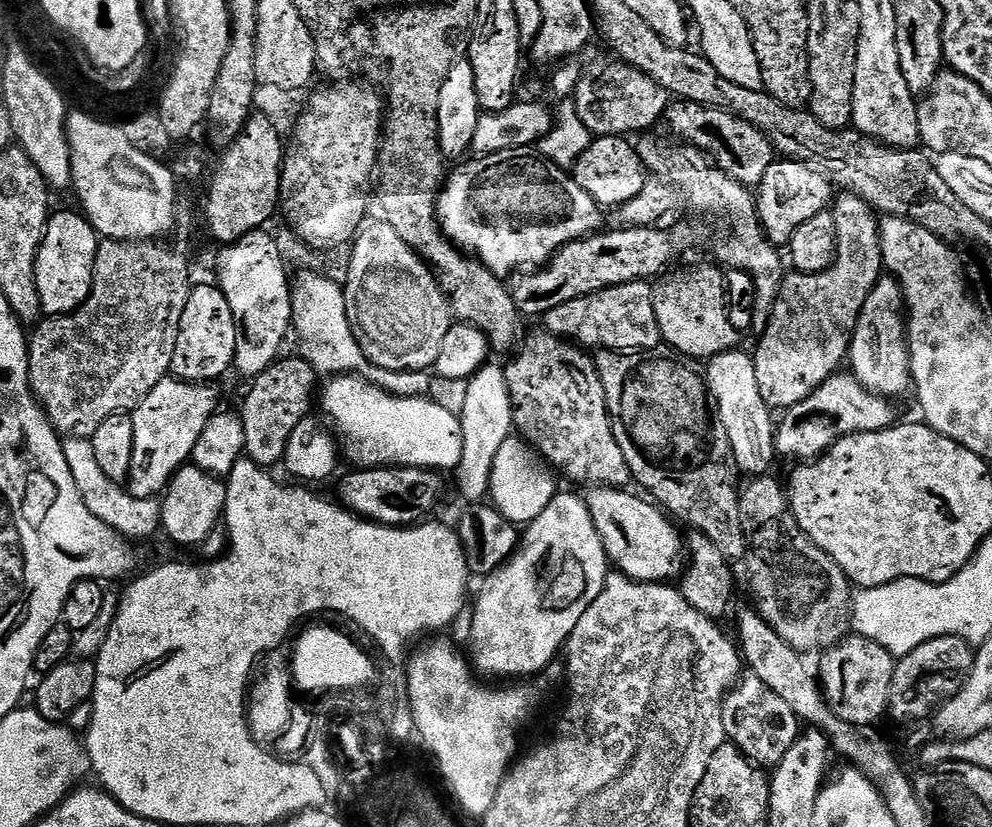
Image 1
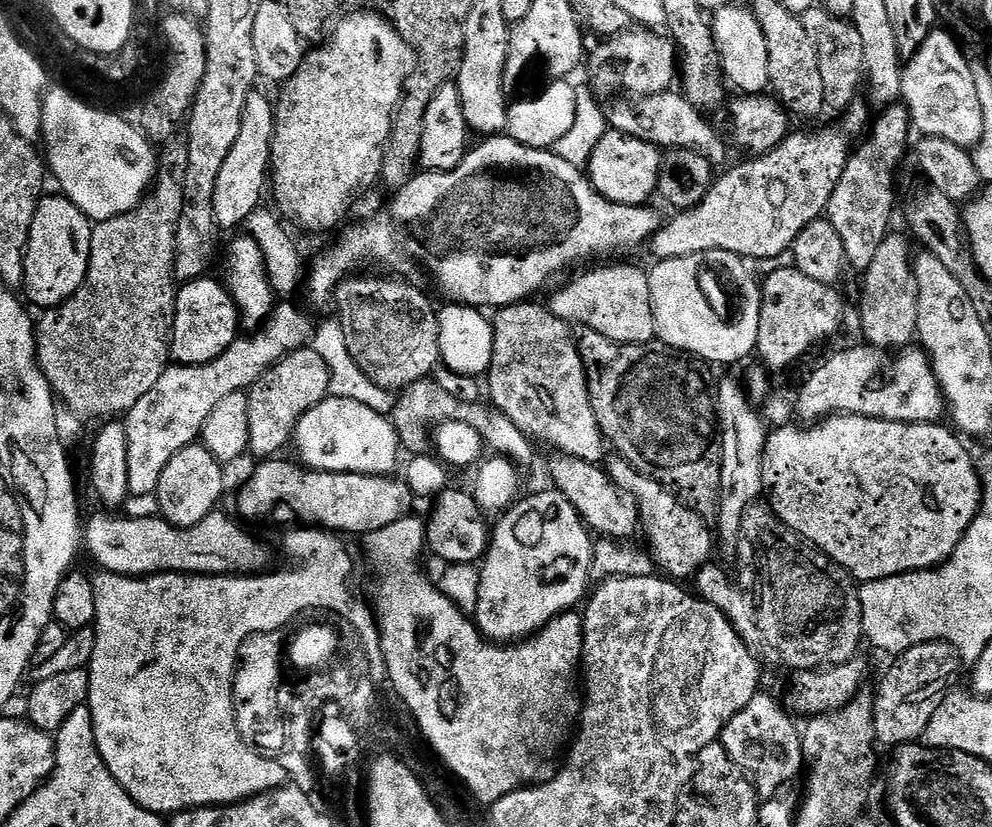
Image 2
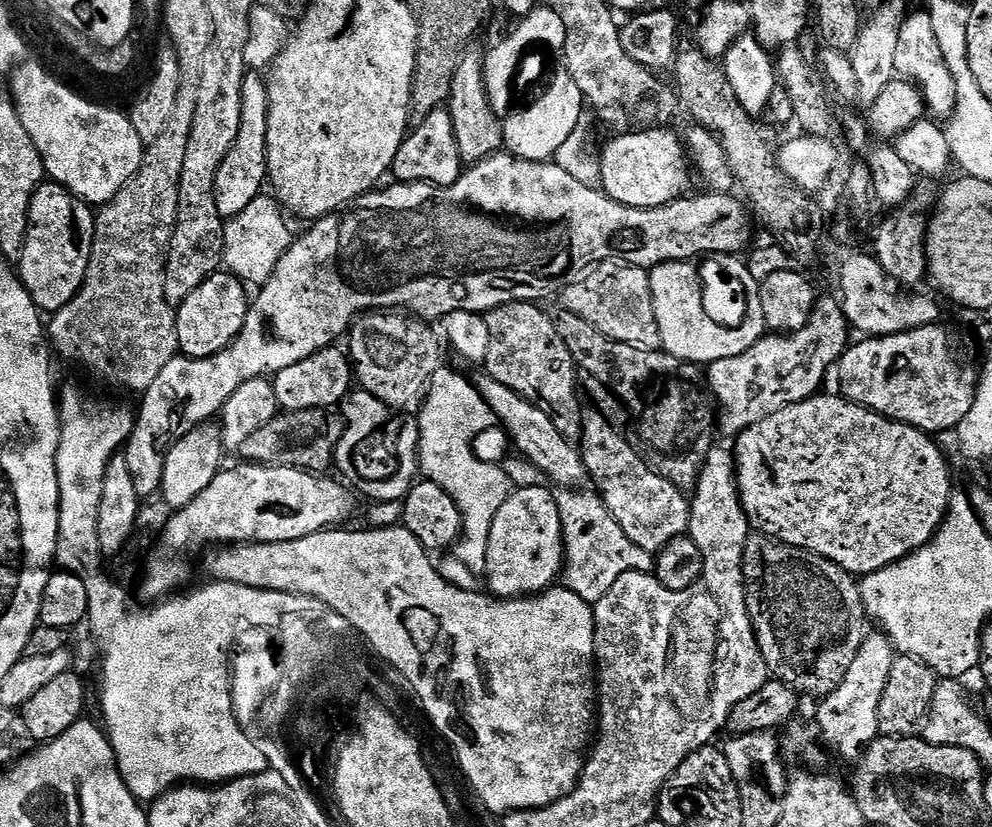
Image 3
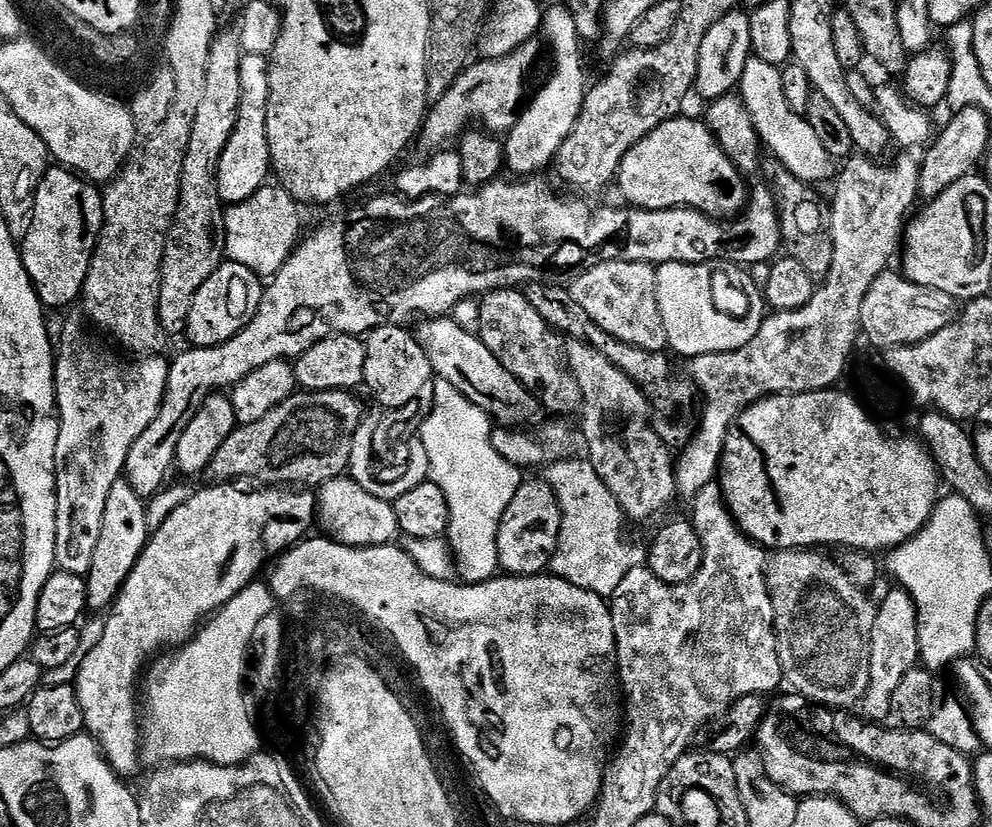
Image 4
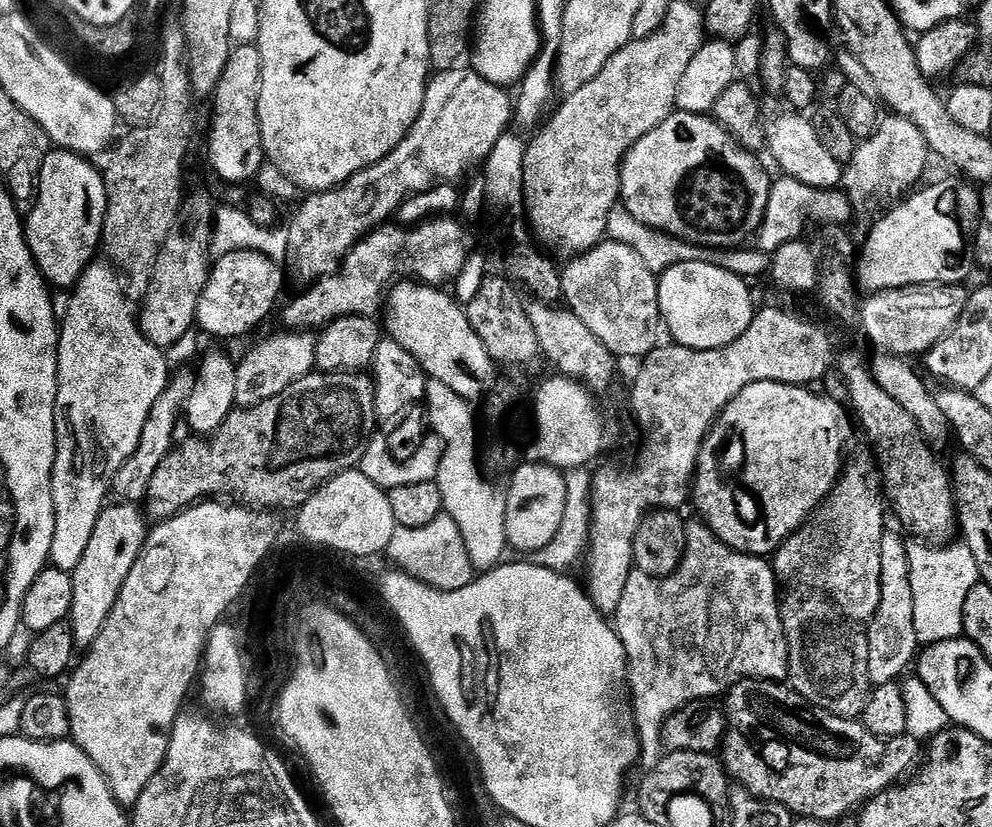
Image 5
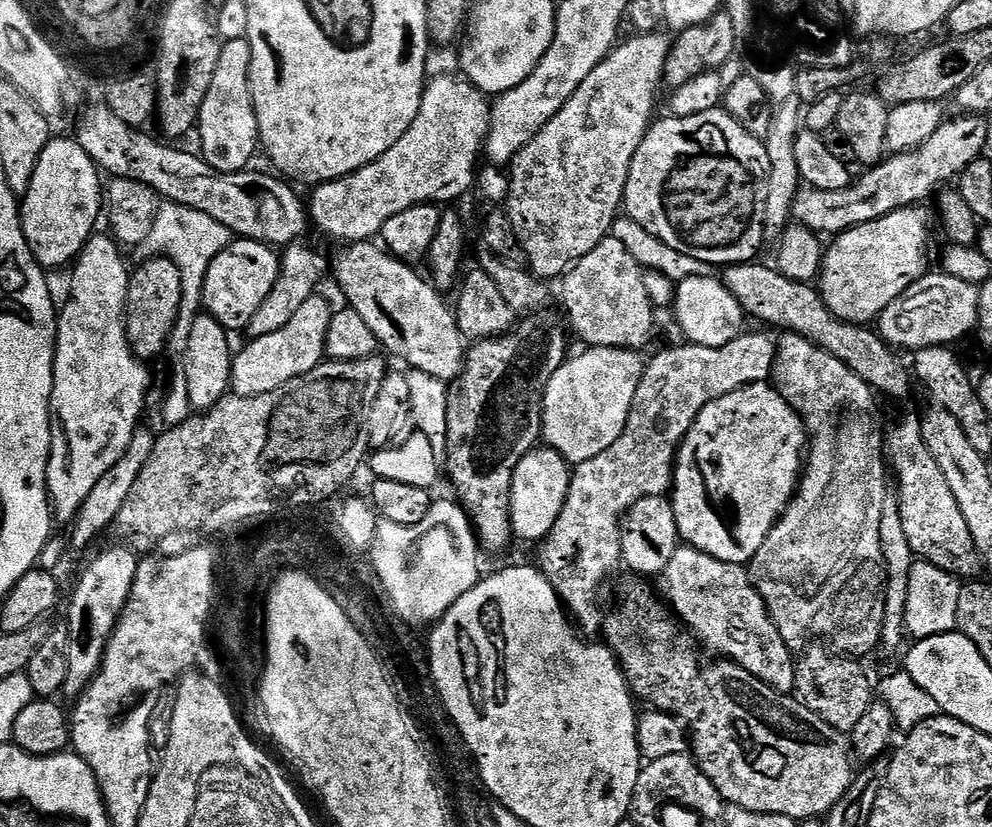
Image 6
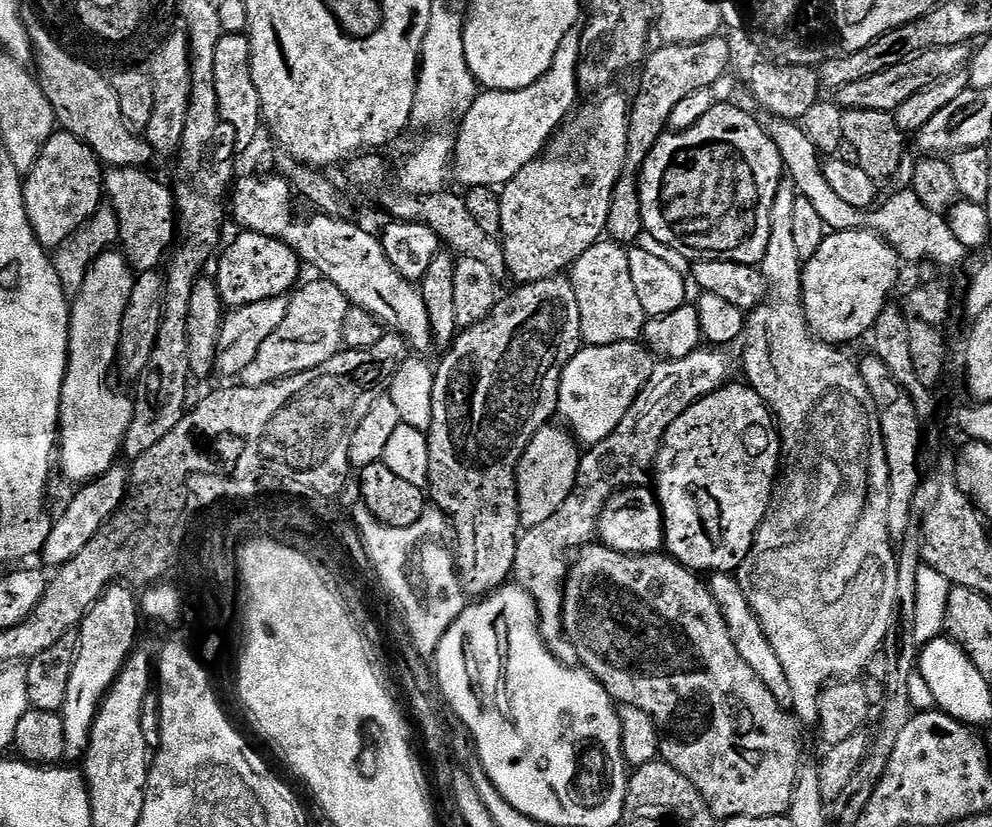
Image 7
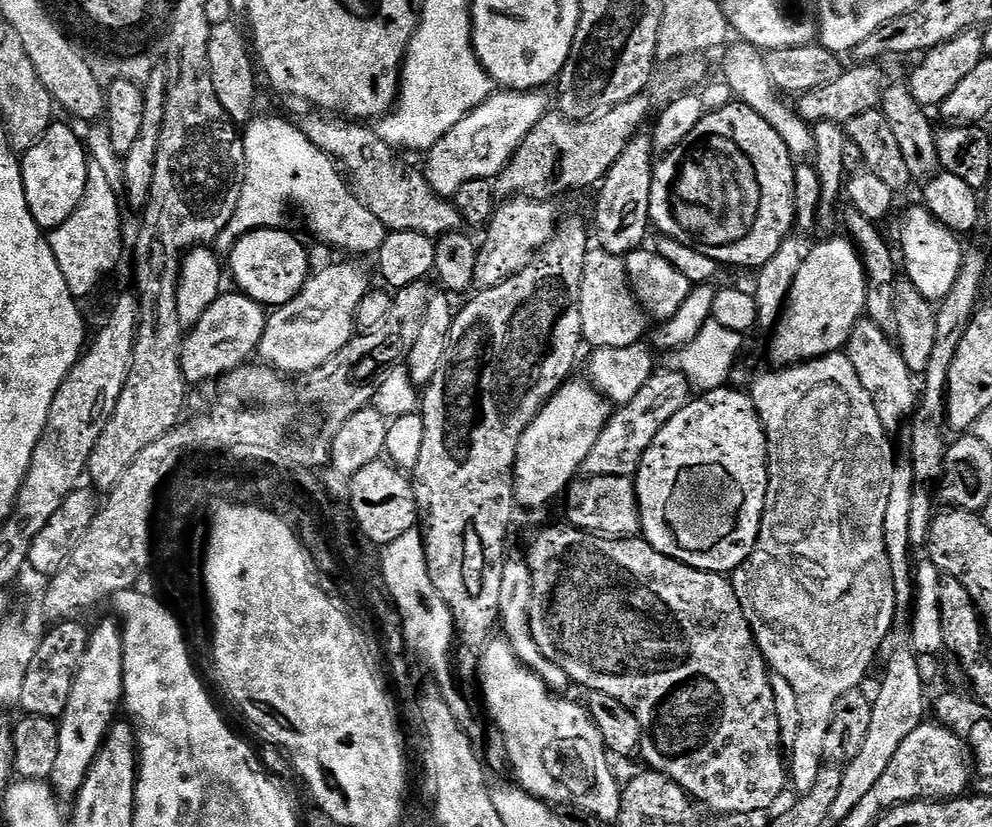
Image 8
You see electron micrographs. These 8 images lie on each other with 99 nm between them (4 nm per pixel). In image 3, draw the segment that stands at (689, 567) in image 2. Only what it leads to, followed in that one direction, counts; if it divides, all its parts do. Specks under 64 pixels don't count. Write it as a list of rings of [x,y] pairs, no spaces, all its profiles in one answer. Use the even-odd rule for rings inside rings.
[[[596,404],[584,408],[578,447],[588,471],[588,480],[593,484],[591,487],[635,546],[657,554],[672,540],[689,531],[689,497],[657,474],[644,461],[636,445],[608,421],[607,414]]]

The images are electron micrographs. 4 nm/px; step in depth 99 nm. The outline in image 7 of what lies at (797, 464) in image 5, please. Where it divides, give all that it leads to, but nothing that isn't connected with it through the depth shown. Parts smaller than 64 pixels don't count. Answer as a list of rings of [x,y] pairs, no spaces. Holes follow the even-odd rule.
[[[729,382],[718,391],[711,392],[709,396],[703,396],[695,404],[690,405],[664,434],[654,465],[654,491],[664,515],[664,539],[667,551],[672,559],[684,565],[685,568],[695,570],[700,574],[705,574],[704,572],[708,572],[707,574],[735,573],[741,562],[748,556],[752,543],[756,540],[756,531],[760,528],[761,522],[764,521],[764,515],[768,513],[781,464],[782,449],[774,417],[764,399],[747,383],[735,384],[735,382]]]

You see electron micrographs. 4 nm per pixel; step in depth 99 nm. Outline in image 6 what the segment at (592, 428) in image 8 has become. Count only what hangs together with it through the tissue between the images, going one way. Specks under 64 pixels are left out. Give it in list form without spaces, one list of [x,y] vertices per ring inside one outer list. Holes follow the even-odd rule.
[[[537,446],[518,462],[512,479],[512,530],[524,540],[543,541],[550,534],[572,485],[573,469],[562,454]]]

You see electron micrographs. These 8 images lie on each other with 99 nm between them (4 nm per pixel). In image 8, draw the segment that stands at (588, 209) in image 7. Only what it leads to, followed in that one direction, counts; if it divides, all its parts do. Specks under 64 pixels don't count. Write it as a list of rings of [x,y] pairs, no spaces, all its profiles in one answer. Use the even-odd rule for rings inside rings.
[[[527,196],[508,198],[495,209],[486,225],[484,244],[479,245],[474,266],[473,283],[477,289],[493,288],[501,284],[509,276],[517,276],[528,263],[546,247],[556,235],[558,219],[556,220],[555,203],[534,200]]]

